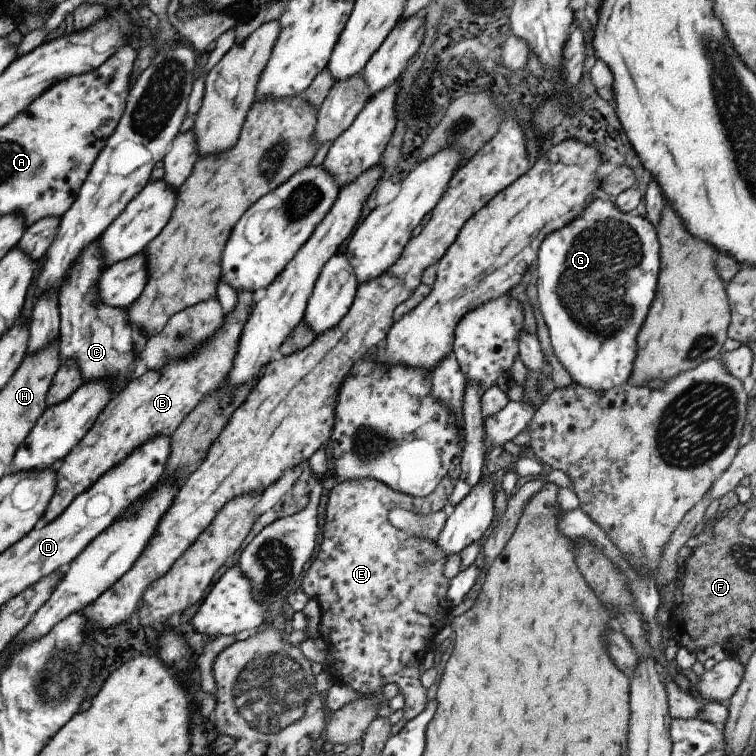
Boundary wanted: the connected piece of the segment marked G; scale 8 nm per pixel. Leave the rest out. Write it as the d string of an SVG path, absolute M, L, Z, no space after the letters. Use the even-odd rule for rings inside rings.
M592 198L584 211L578 217L575 217L575 220L570 221L569 224L564 225L559 230L548 234L541 241L537 249L536 260L533 264L533 266L537 266L537 268L535 267L535 270L537 270L537 281L535 284L537 302L539 302L544 324L547 327L552 353L562 363L572 382L576 382L594 391L606 391L627 382L635 358L635 336L637 336L637 330L639 330L645 314L647 314L647 308L649 308L649 304L653 300L655 286L657 286L657 272L659 272L659 254L657 252L659 252L659 246L657 246L655 230L647 222L647 219L639 215L636 217L630 216L629 213L621 212L613 203L604 202L597 198ZM633 268L637 268L637 276L631 274Z

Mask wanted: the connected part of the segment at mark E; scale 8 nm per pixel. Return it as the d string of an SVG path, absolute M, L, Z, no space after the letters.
M444 476L439 484L424 497L412 497L403 493L395 492L388 486L381 484L381 482L373 479L359 479L356 481L341 481L331 487L328 492L327 502L325 505L325 514L323 518L323 526L321 526L321 540L319 540L319 548L315 552L315 558L311 560L309 568L305 570L305 574L301 578L301 590L309 599L317 601L320 608L320 621L318 624L318 634L325 641L325 651L333 658L333 665L324 671L327 672L333 684L348 684L353 690L356 690L361 696L378 696L378 692L386 683L393 682L398 686L398 693L404 699L404 704L398 716L403 718L405 722L417 716L423 709L427 708L427 698L425 697L426 690L419 683L420 672L417 665L423 655L429 652L430 644L434 644L438 639L435 637L437 630L441 630L443 626L449 624L447 621L447 614L453 608L453 604L448 600L446 592L449 586L450 577L446 574L443 566L446 561L446 556L443 551L440 551L436 544L429 542L429 540L419 540L411 538L405 531L401 531L394 526L388 524L387 513L392 508L402 508L403 510L411 511L416 515L428 515L435 511L441 511L446 508L448 496L453 490L455 480Z

